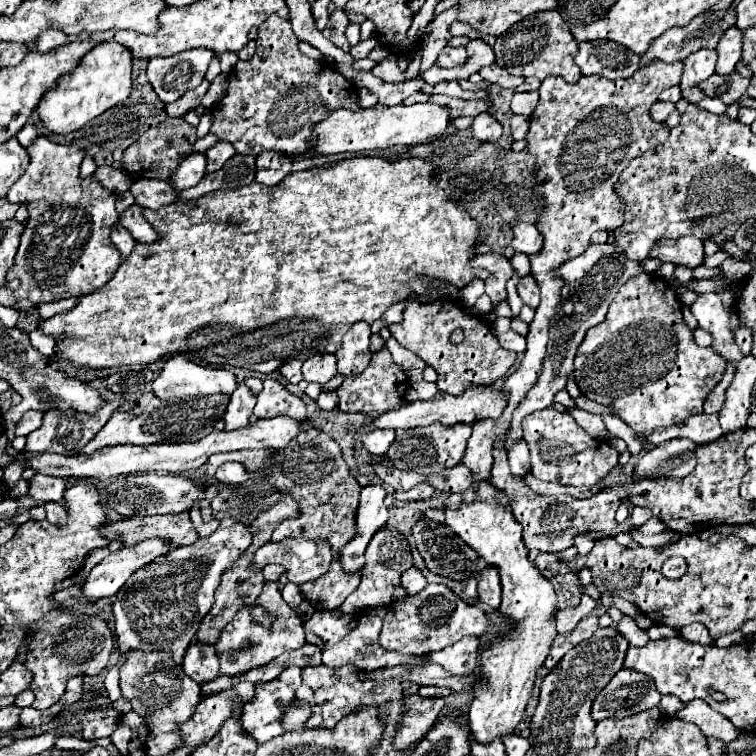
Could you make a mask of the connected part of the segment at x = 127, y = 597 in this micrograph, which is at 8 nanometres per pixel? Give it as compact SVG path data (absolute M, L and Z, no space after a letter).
M223 518L213 534L199 538L191 546L175 548L167 556L155 560L155 564L135 572L135 576L131 576L131 580L117 592L113 604L121 658L131 650L163 650L181 666L185 650L193 642L201 620L211 610L213 594L223 570L235 564L251 544L251 538L253 536L247 526L231 518Z

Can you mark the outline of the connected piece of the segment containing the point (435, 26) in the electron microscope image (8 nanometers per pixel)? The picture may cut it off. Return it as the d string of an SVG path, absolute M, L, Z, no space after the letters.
M457 6L445 10L435 20L429 22L429 26L425 30L425 46L423 46L421 72L431 68L435 64L439 52L449 44L449 40L451 40L449 26L451 26L451 22L455 22L455 18L457 18Z

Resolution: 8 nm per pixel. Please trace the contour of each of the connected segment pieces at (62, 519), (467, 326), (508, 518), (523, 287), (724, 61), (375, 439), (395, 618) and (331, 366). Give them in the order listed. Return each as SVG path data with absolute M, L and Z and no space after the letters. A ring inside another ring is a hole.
M47 502L47 504L45 504L45 512L47 512L47 520L49 520L51 524L55 524L55 526L67 522L67 512L65 512L65 508L63 508L61 504L57 504L57 502Z
M431 302L421 304L419 308L407 308L403 314L403 322L389 326L391 336L423 358L429 366L433 366L439 374L437 388L447 394L459 394L465 392L465 388L475 384L493 384L499 378L503 378L509 368L515 364L515 352L509 352L499 346L493 330L483 318L467 314L467 310L461 304L455 302ZM463 328L465 340L461 344L451 344L449 336L453 330Z
M489 482L479 486L479 492L471 492L469 488L453 498L447 496L443 512L445 524L471 548L475 548L487 566L499 570L503 584L503 602L499 612L513 622L509 634L493 638L485 644L481 654L483 682L473 690L475 700L469 710L469 726L475 740L487 744L495 736L513 732L523 718L531 688L535 684L535 674L543 666L553 638L557 636L553 620L555 592L549 580L545 580L529 560L529 552L521 540L521 524L511 514L505 494L499 494L499 490Z
M525 276L519 286L517 286L517 294L521 296L523 304L537 308L539 306L539 286L535 284L535 280L531 276Z
M733 26L729 28L717 46L717 74L731 74L735 70L735 64L741 60L741 32Z
M375 428L375 430L365 432L359 440L361 440L363 448L365 448L369 454L373 454L373 456L385 456L385 452L387 452L389 446L391 446L391 442L395 440L395 432Z
M427 584L423 592L387 606L379 644L385 650L395 650L405 656L429 656L431 652L439 652L465 636L481 636L487 626L489 618L479 606L465 604L443 584Z
M317 354L303 362L303 380L325 384L335 376L335 356L333 354Z

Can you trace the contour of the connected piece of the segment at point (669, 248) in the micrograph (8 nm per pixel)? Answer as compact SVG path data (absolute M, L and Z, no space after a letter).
M683 236L677 240L661 240L659 246L651 250L651 258L695 268L695 266L701 266L705 258L703 242L695 236Z

